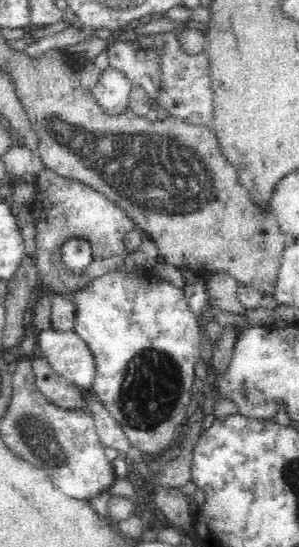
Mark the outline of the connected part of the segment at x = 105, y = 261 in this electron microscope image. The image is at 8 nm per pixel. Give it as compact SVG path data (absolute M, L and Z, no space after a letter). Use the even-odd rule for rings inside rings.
M44 168L35 180L37 200L30 204L32 217L34 217L36 226L36 258L37 270L40 277L40 283L48 286L50 292L68 294L86 288L88 283L104 274L122 269L124 260L127 258L126 249L124 249L124 238L128 232L138 230L131 216L124 212L123 208L112 203L110 199L106 199L98 190L94 190L91 186L84 183L74 181L68 178L62 178L49 168ZM69 239L86 240L92 248L92 262L85 272L72 276L62 261L62 253L60 249L68 242Z

